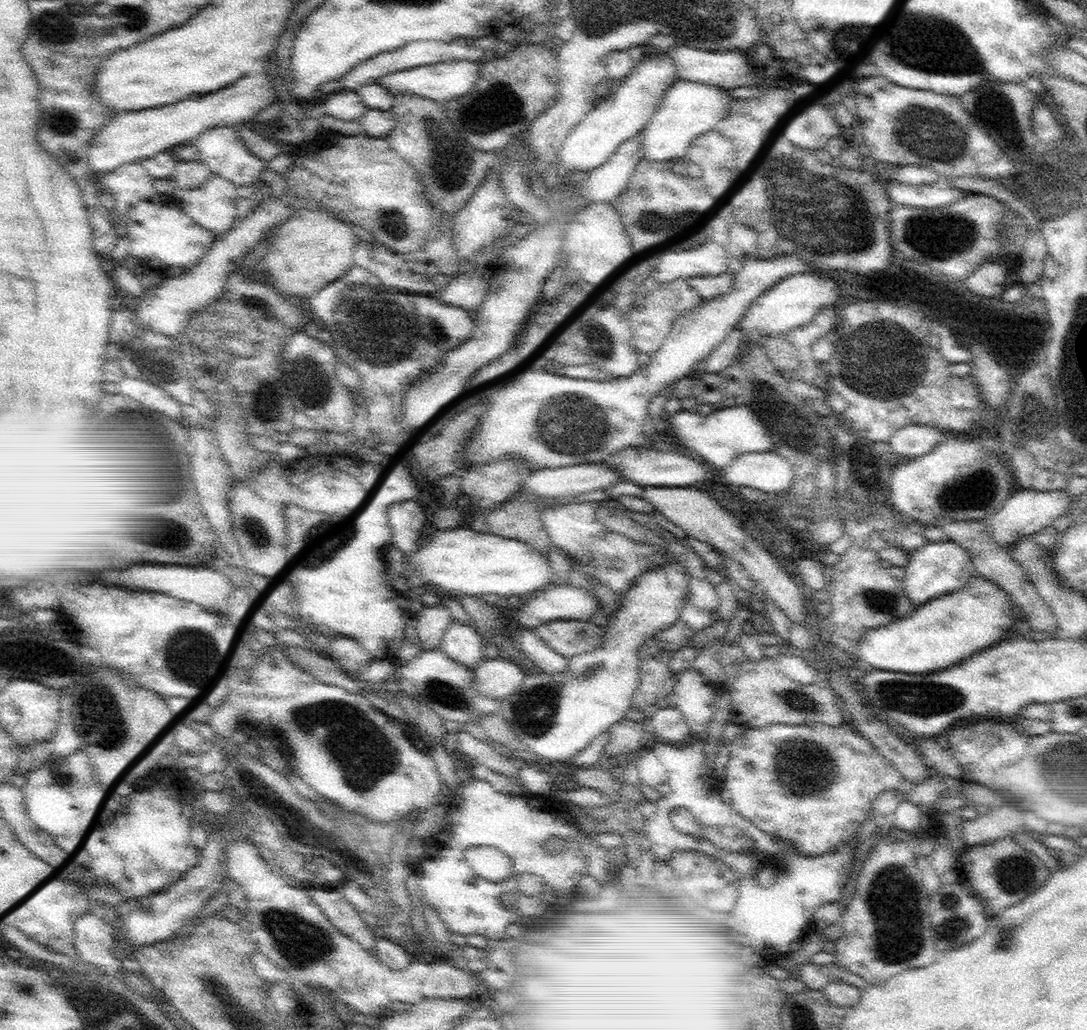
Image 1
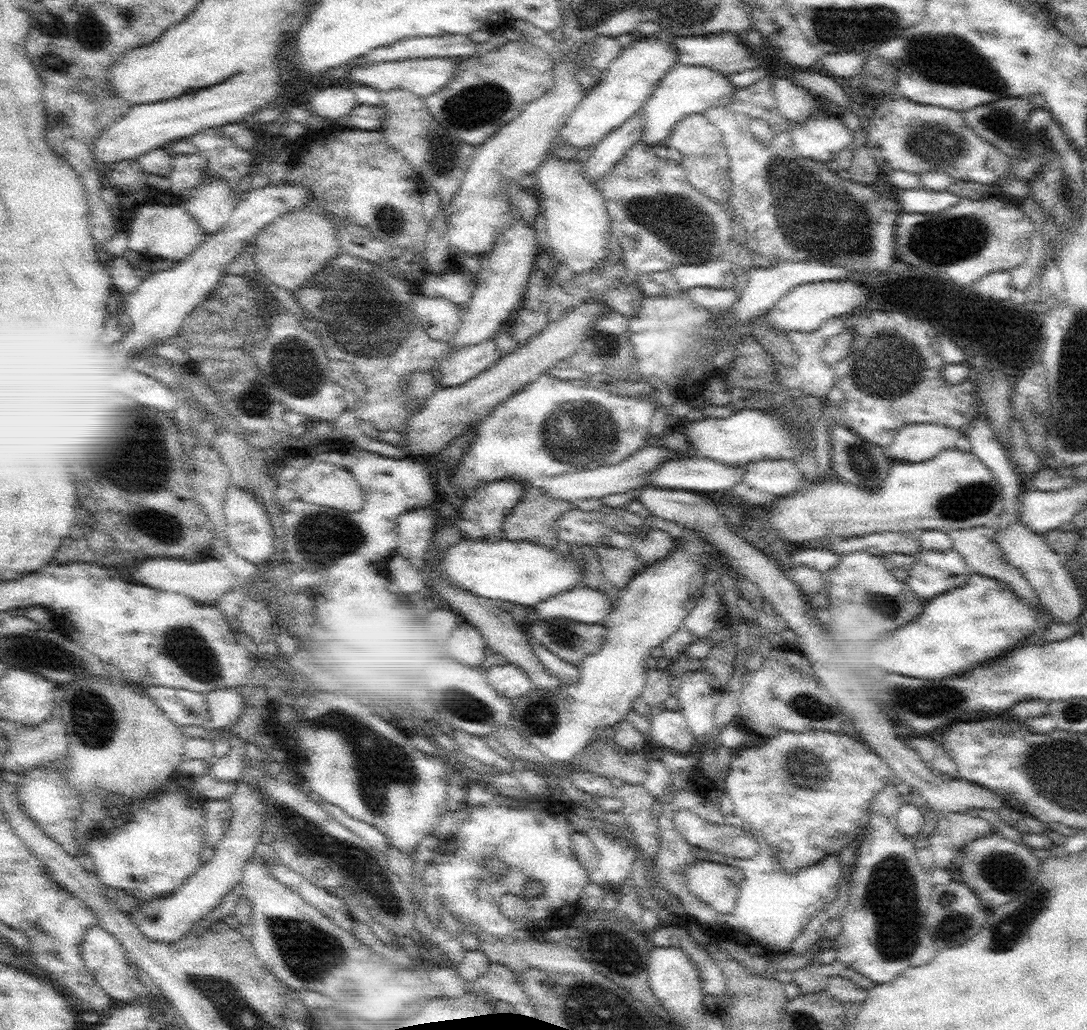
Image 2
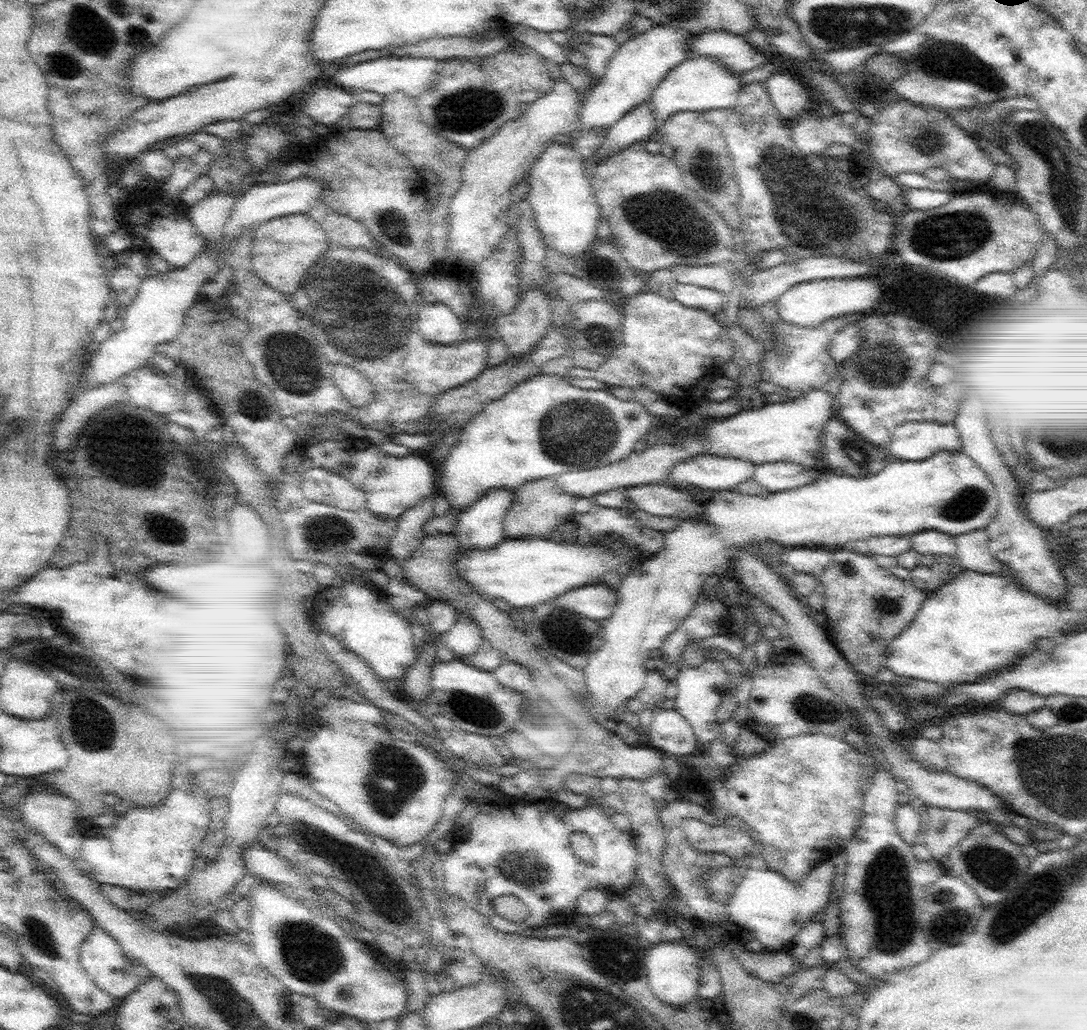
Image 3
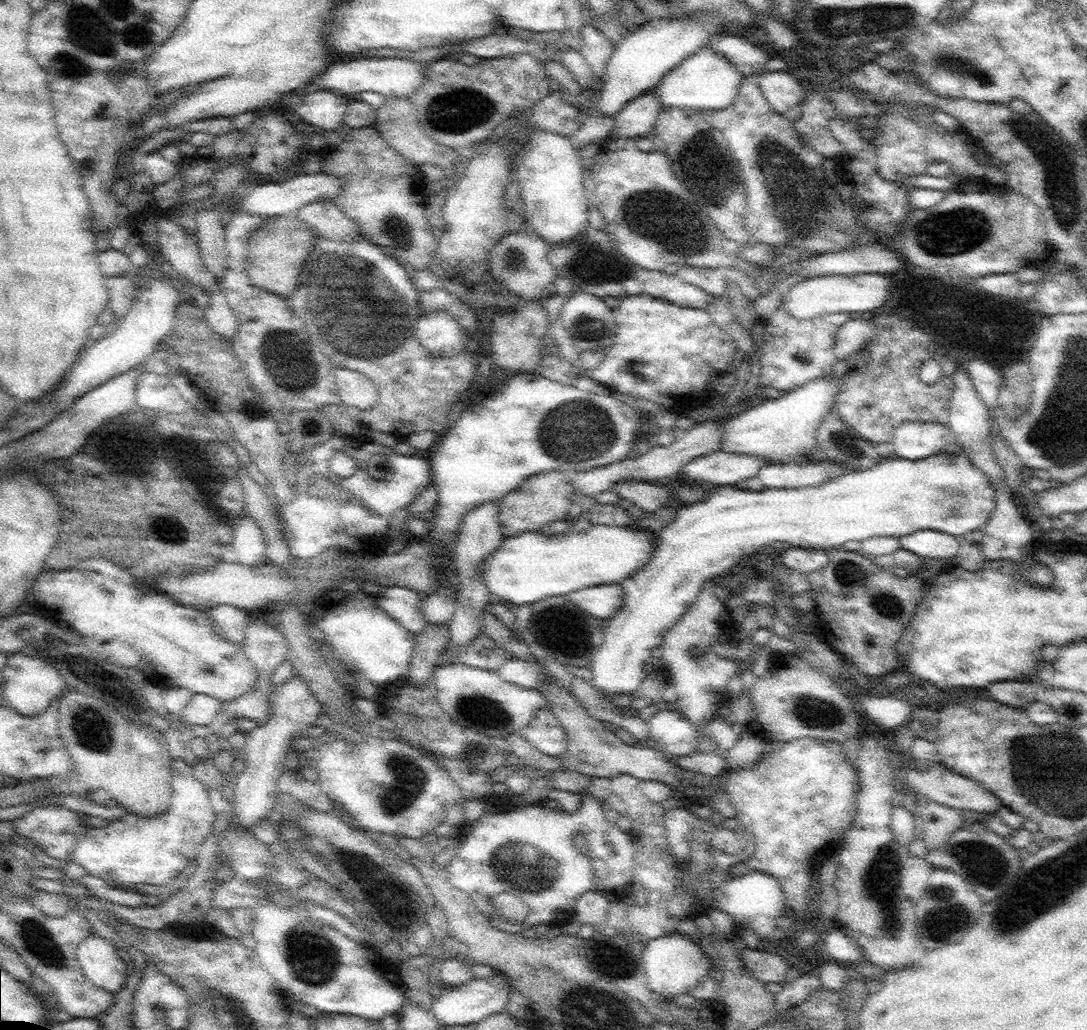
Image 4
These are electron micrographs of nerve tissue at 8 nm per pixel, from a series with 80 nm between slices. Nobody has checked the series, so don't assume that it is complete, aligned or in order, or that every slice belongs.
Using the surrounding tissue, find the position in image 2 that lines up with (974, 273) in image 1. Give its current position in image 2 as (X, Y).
(980, 279)

